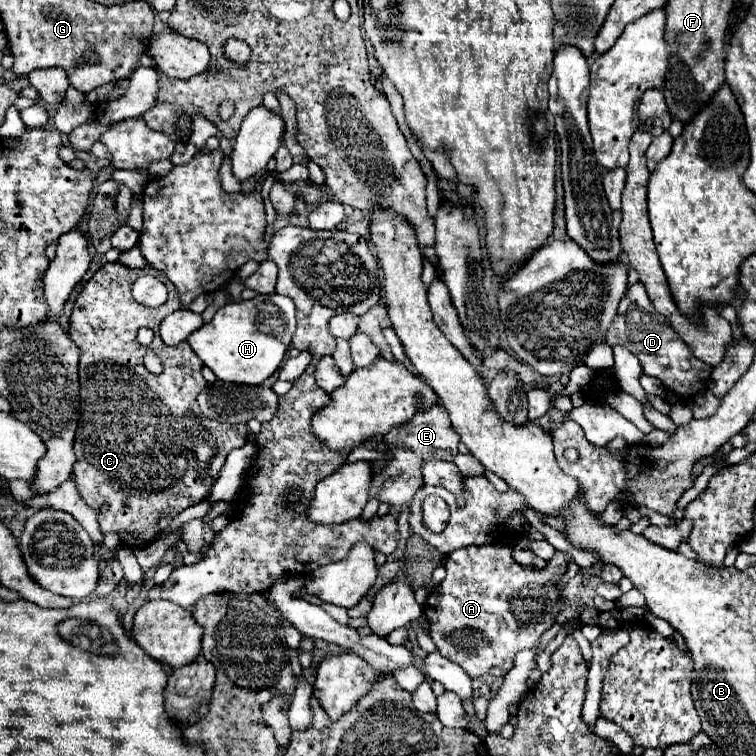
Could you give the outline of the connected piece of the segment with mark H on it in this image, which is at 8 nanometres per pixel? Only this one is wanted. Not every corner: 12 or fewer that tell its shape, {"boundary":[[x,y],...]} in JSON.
{"boundary":[[292,300],[222,306],[188,344],[216,378],[260,384],[294,330]]}

